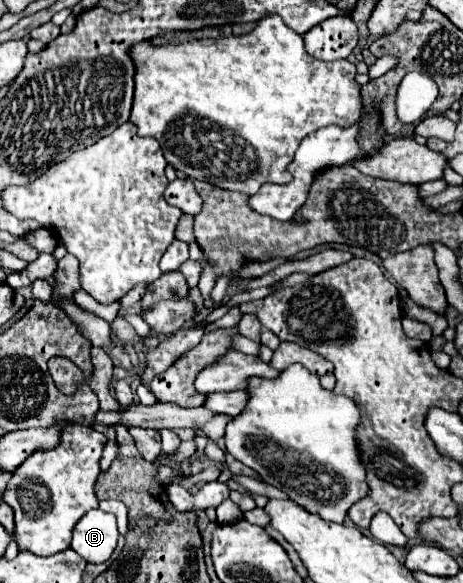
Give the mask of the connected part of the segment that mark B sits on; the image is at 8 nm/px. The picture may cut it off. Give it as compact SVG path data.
M100 508L90 510L74 526L72 550L78 552L86 562L106 562L118 544L118 528L114 514L102 512Z

